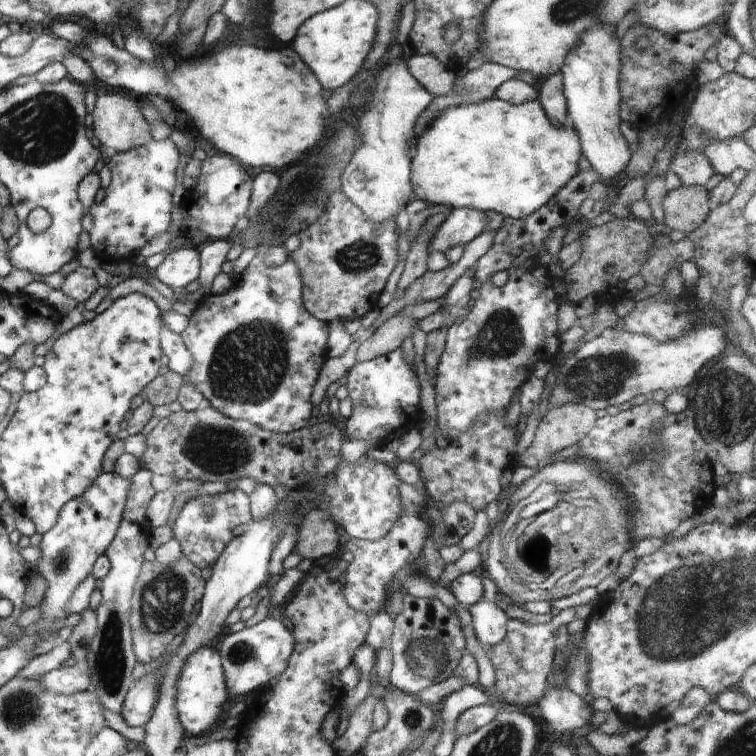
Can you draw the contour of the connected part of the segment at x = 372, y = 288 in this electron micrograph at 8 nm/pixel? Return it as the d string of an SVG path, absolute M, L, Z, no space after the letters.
M341 189L332 191L319 218L297 233L300 237L300 246L294 252L288 252L289 258L296 264L300 274L304 309L317 320L330 324L334 320L342 323L361 320L368 312L377 308L388 278L399 260L397 231L394 217L382 223L375 222L365 216L365 213L345 196Z

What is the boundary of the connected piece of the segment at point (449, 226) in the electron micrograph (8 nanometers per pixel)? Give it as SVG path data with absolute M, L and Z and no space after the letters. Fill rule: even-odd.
M452 208L448 217L431 239L430 251L445 251L455 245L468 245L486 231L486 216L479 209Z

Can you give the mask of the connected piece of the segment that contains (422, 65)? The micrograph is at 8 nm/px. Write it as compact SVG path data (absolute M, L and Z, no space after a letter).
M408 54L407 70L411 76L424 86L433 96L446 95L458 78L440 64L433 55Z

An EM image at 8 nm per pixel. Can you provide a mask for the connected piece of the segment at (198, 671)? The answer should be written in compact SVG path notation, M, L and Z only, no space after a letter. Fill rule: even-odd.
M216 644L205 645L198 651L195 651L189 658L186 658L179 672L175 688L177 689L175 710L187 736L209 732L211 726L218 720L222 706L229 698L221 666L221 657Z

